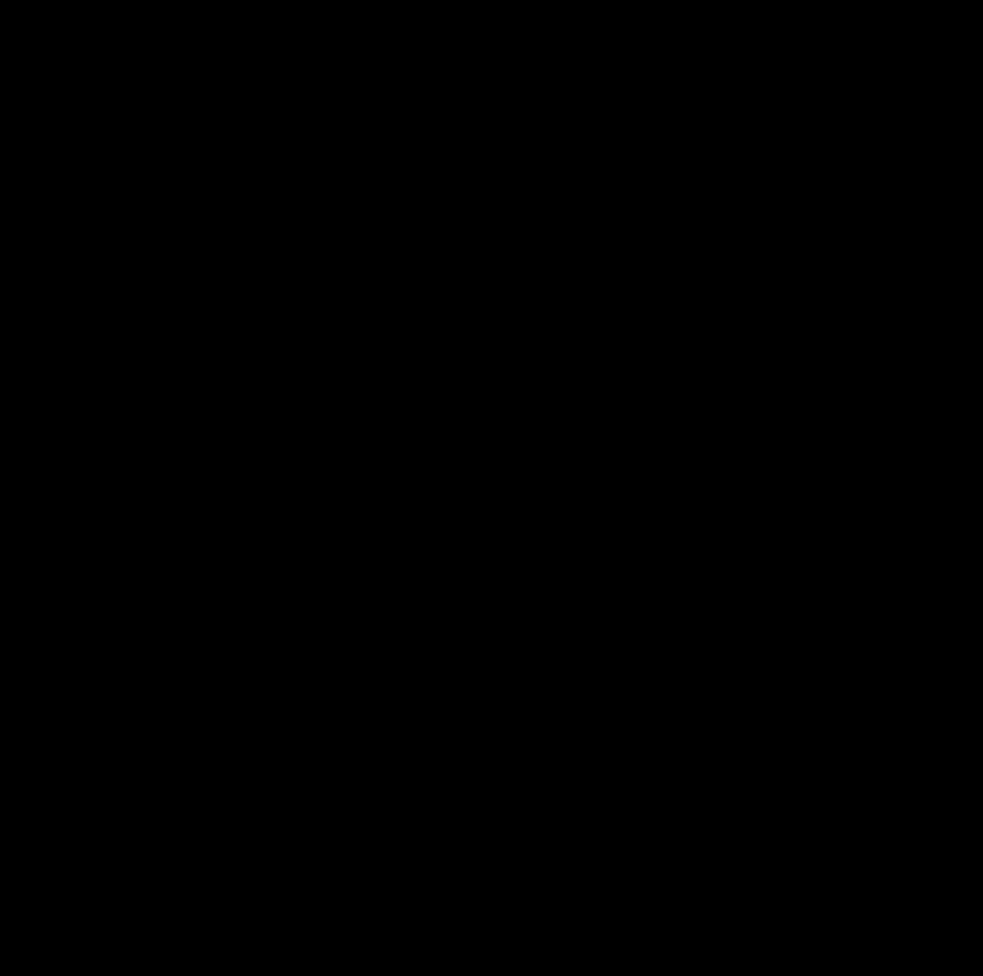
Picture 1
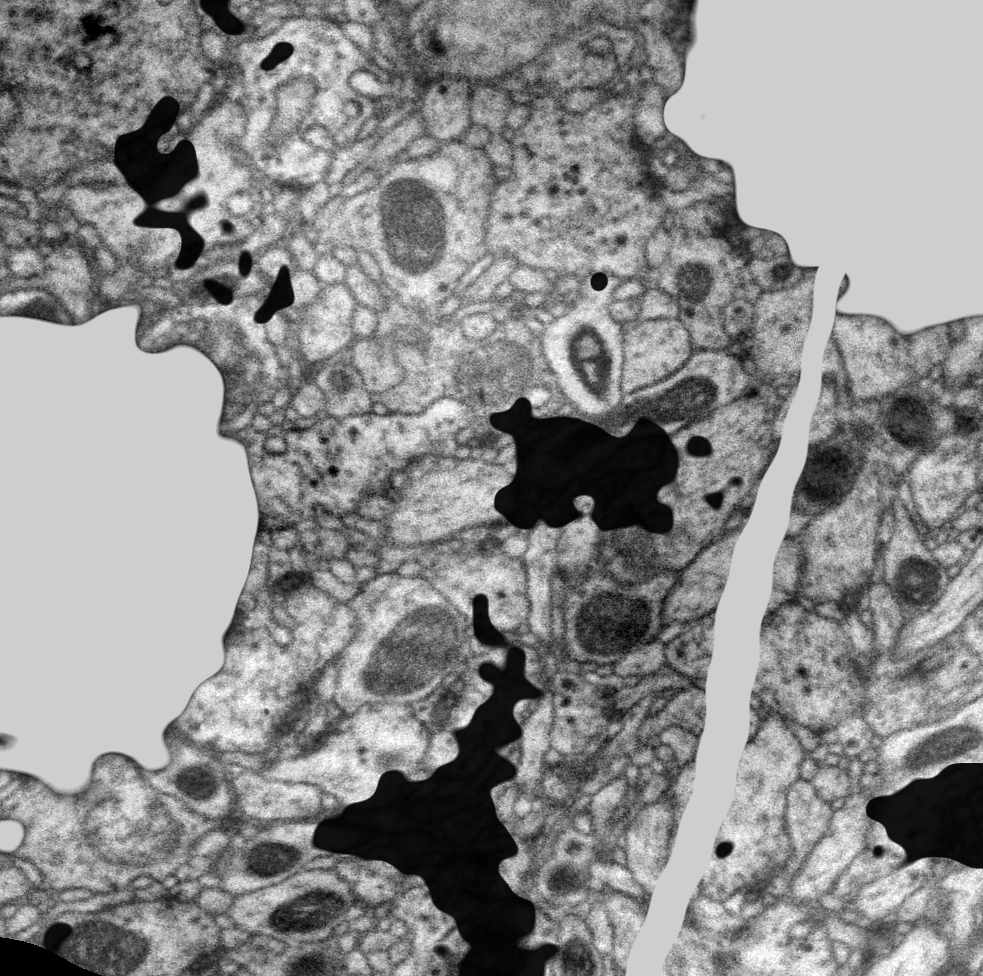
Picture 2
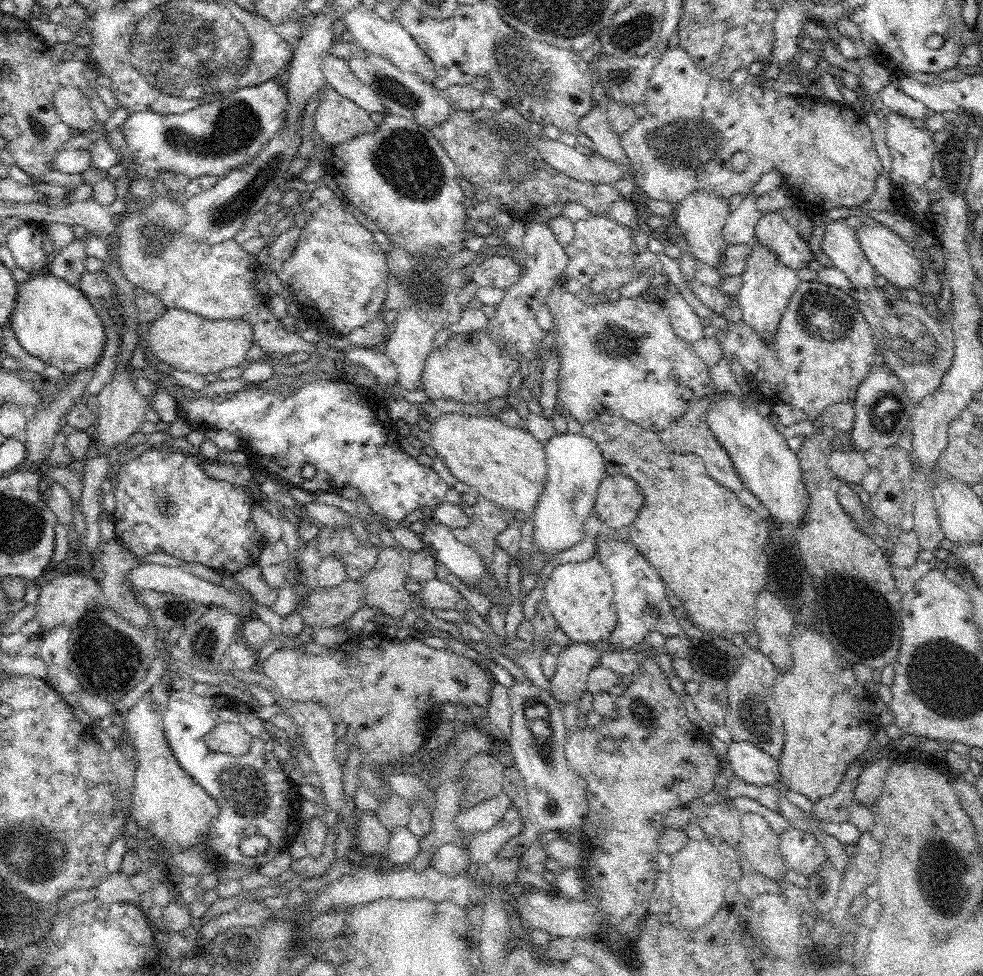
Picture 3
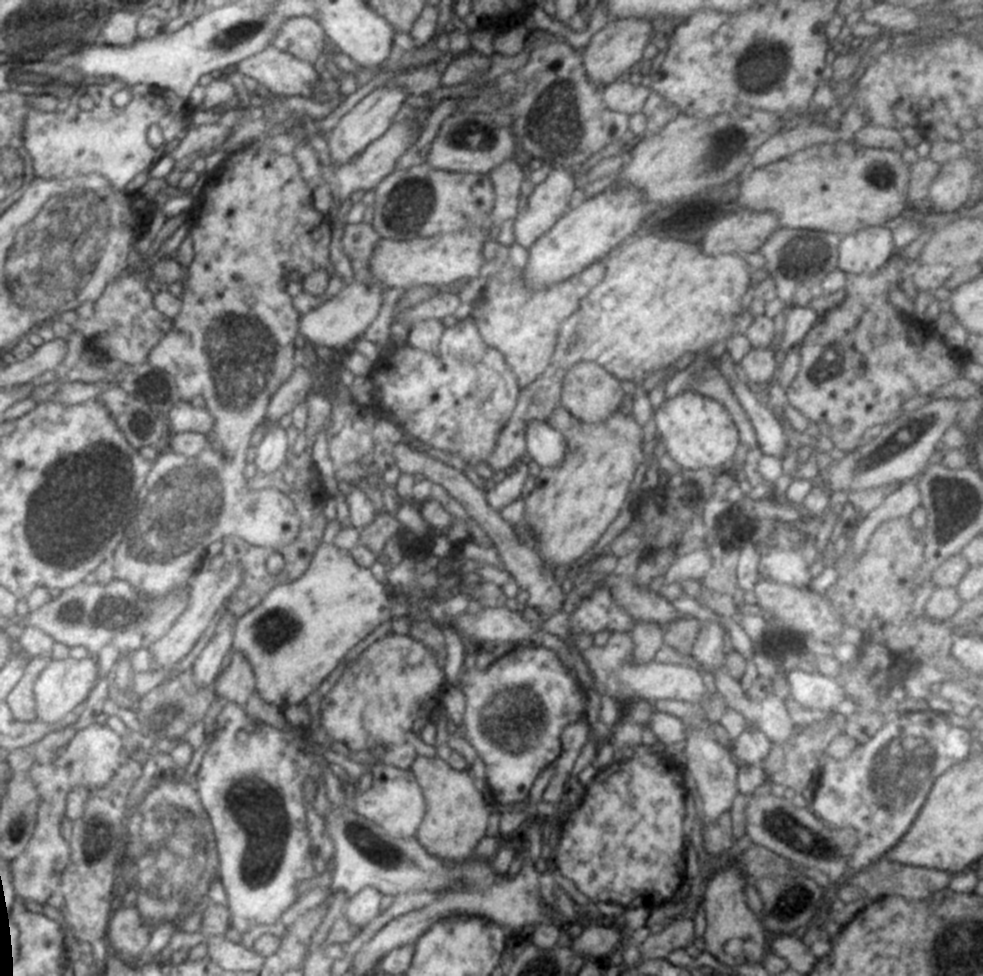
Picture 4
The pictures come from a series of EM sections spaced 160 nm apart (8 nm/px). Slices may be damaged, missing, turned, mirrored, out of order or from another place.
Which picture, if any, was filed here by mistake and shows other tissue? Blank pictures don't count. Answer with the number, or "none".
none

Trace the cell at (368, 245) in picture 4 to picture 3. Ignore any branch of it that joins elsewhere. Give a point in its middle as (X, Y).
(772, 231)

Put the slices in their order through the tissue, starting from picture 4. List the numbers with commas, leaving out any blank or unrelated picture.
4, 3, 2

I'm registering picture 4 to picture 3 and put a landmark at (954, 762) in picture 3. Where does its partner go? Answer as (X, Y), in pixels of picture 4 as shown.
(845, 58)

